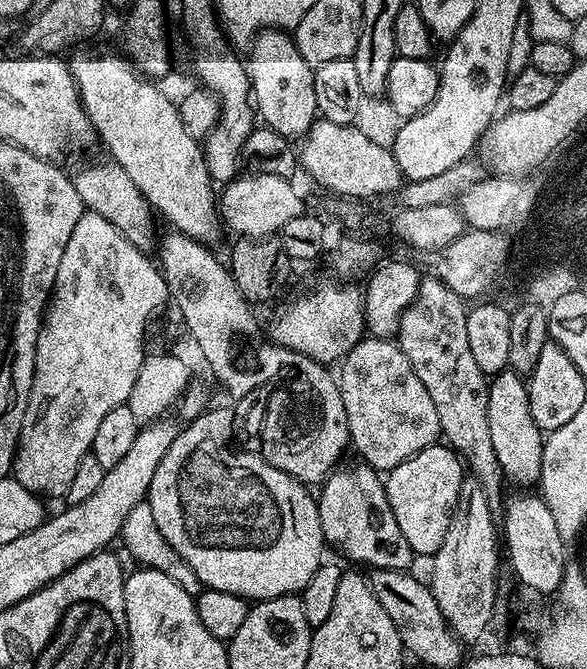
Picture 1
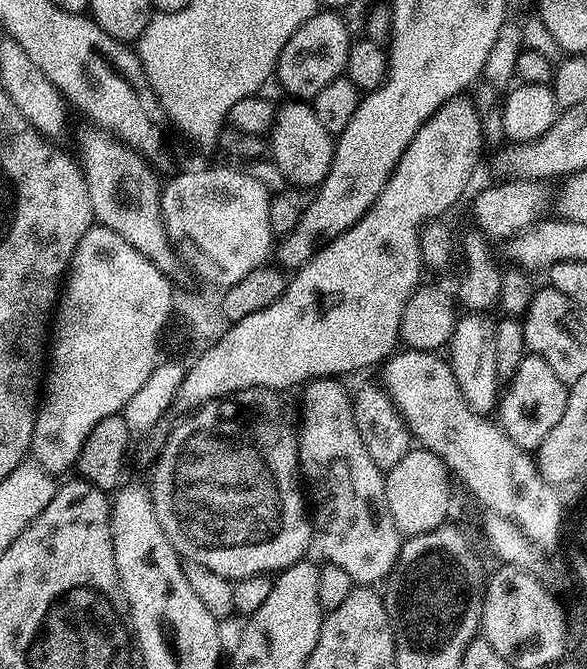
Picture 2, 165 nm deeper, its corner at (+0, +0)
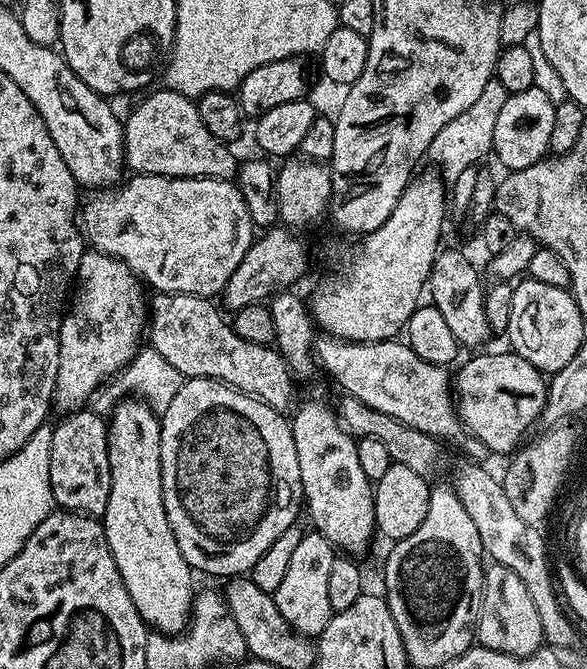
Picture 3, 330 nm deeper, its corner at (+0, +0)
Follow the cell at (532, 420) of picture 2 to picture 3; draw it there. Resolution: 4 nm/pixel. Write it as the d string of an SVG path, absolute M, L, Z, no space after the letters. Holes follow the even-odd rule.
M503 350L504 352L488 352L485 356L472 354L464 365L459 365L460 373L454 376L454 399L458 405L458 415L461 424L475 439L484 445L489 453L508 452L512 454L517 451L520 439L524 431L531 426L535 420L539 421L544 415L544 403L548 398L548 385L545 373L538 371L526 358L522 358L517 352Z

